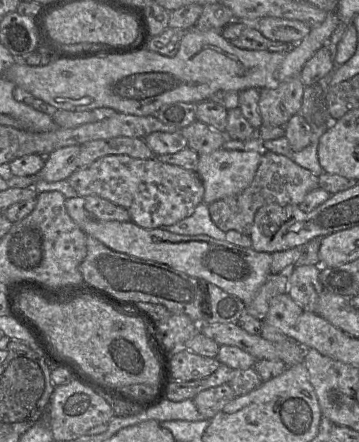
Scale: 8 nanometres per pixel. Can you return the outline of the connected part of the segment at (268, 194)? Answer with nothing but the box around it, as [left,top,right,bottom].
[209,151,319,235]

